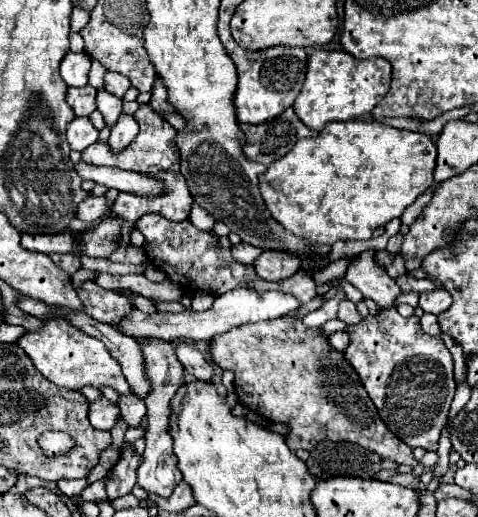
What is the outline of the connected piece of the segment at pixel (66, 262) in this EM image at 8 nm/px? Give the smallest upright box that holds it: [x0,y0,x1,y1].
[50,253,82,275]

